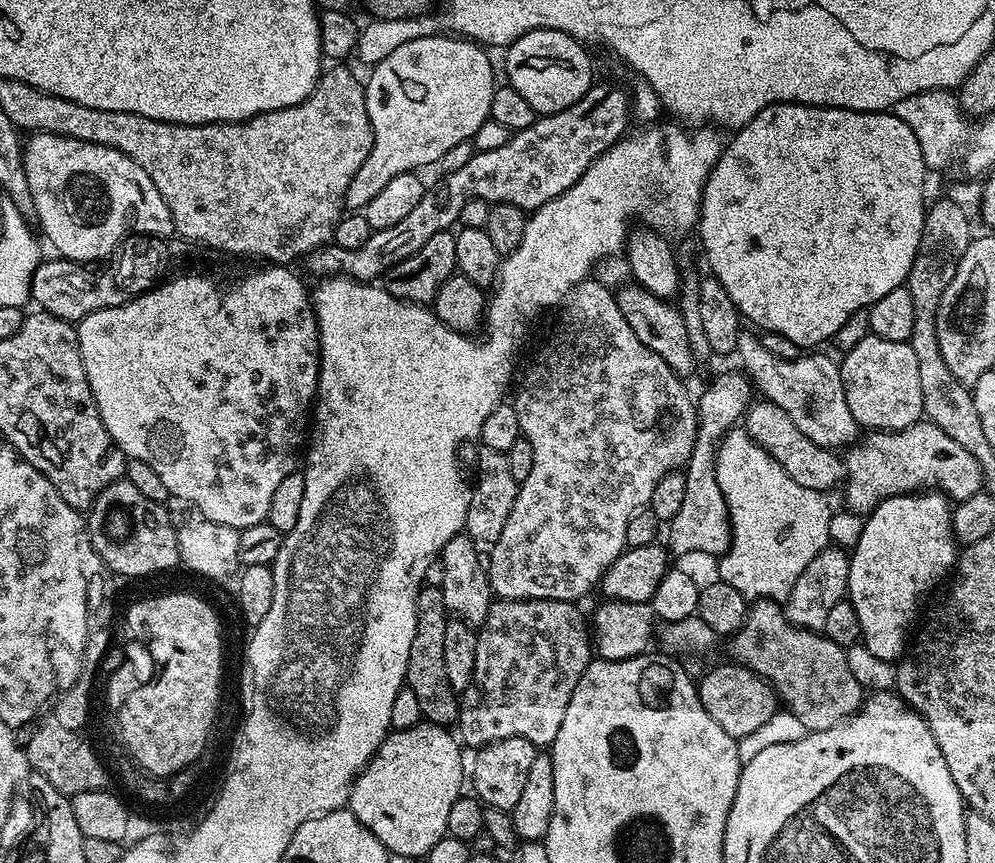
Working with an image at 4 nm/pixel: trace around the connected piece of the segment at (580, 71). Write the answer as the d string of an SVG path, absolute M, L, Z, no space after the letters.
M530 30L507 45L508 57L504 60L507 83L518 90L518 94L522 94L522 98L526 98L526 102L530 102L540 116L566 110L592 89L592 60L587 51L589 49L581 41L562 30Z

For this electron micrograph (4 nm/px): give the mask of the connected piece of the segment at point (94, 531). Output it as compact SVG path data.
M127 478L115 480L92 503L86 512L86 534L92 540L92 548L109 571L116 576L152 576L167 568L180 564L180 551L176 541L176 526L169 509L158 502L150 502L135 486L130 486Z

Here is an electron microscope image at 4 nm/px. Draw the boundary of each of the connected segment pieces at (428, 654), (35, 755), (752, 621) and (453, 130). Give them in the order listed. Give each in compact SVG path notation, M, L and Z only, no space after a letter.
M425 586L420 589L416 613L418 626L414 630L414 642L410 645L406 686L414 690L414 698L418 698L418 710L427 723L452 726L460 718L460 696L446 679L445 639L450 613L440 587Z
M47 722L38 727L24 744L29 767L67 796L104 788L107 785L108 776L101 760L81 736L77 731Z
M758 600L749 607L746 618L735 632L731 633L732 656L737 664L754 670L768 685L776 691L777 701L788 707L788 712L804 727L805 733L818 730L830 730L844 723L850 716L860 711L861 704L866 699L865 689L862 688L847 661L845 645L834 642L825 636L823 631L812 632L808 628L794 626L786 618L783 607L774 600Z
M452 34L435 36L419 36L410 42L402 42L398 50L386 54L382 62L378 62L366 76L364 97L366 98L366 114L370 114L372 127L372 149L366 154L366 162L346 190L346 201L353 209L363 210L390 182L390 178L398 178L398 174L421 170L427 164L443 158L452 152L460 143L471 141L473 134L482 126L482 122L490 119L490 98L494 98L494 90L498 87L496 72L492 69L492 60L481 45L467 39L457 38Z

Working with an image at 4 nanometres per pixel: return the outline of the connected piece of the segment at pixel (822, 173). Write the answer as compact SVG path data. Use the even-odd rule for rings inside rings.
M771 104L762 110L750 122L731 133L732 141L723 145L720 157L702 194L700 203L700 244L704 247L704 256L708 259L711 275L716 277L722 286L726 286L726 294L730 294L730 302L757 329L764 332L777 332L782 338L790 338L802 350L812 350L823 340L831 341L843 323L855 311L867 309L878 298L890 294L890 290L901 287L910 274L910 266L914 262L914 254L918 254L918 242L924 229L924 159L922 146L918 146L918 138L914 138L914 130L906 126L891 111L855 112L845 108L815 108L812 104Z

